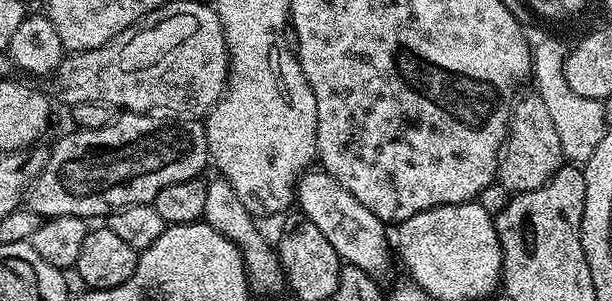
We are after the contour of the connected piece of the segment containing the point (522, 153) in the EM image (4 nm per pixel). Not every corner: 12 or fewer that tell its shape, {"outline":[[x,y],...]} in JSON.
{"outline":[[520,97],[496,183],[539,190],[563,167],[543,98]]}

